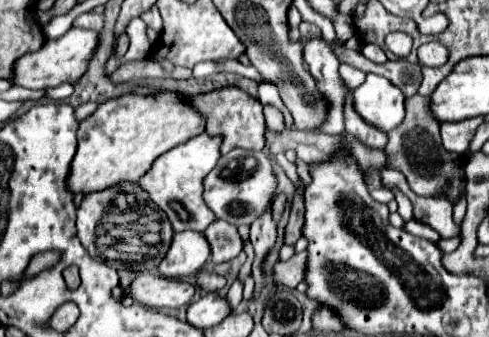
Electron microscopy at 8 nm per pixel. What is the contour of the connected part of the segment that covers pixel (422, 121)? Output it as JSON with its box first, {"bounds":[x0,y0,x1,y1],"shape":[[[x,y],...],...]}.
{"bounds":[386,95,466,203],"shape":[[[414,95],[406,99],[406,117],[400,123],[400,127],[394,127],[388,137],[386,153],[390,157],[390,167],[402,171],[408,179],[410,189],[420,197],[432,197],[432,195],[444,195],[448,201],[456,203],[460,195],[464,195],[466,189],[466,175],[464,155],[454,155],[442,147],[440,141],[440,125],[432,115],[428,115],[428,103],[430,99],[422,95]]]}

